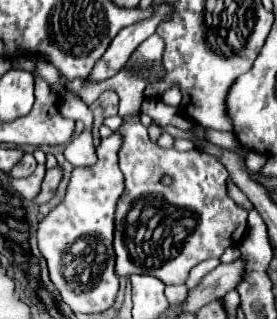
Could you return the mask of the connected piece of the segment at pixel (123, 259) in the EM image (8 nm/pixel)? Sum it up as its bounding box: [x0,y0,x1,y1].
[36,34,248,284]

